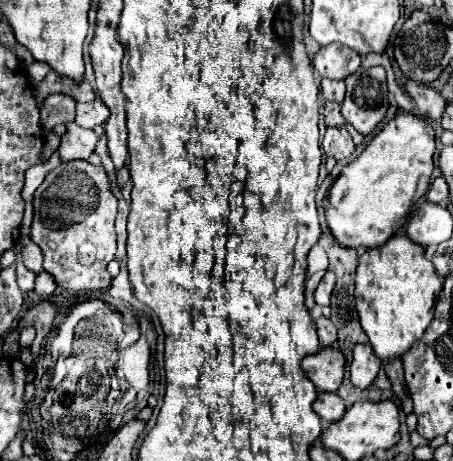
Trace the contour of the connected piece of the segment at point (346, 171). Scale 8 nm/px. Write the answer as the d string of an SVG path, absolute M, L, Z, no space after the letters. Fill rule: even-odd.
M398 113L366 145L366 149L346 165L334 181L324 213L336 241L344 247L384 245L404 225L408 209L423 196L434 169L436 137L426 119L412 113Z

